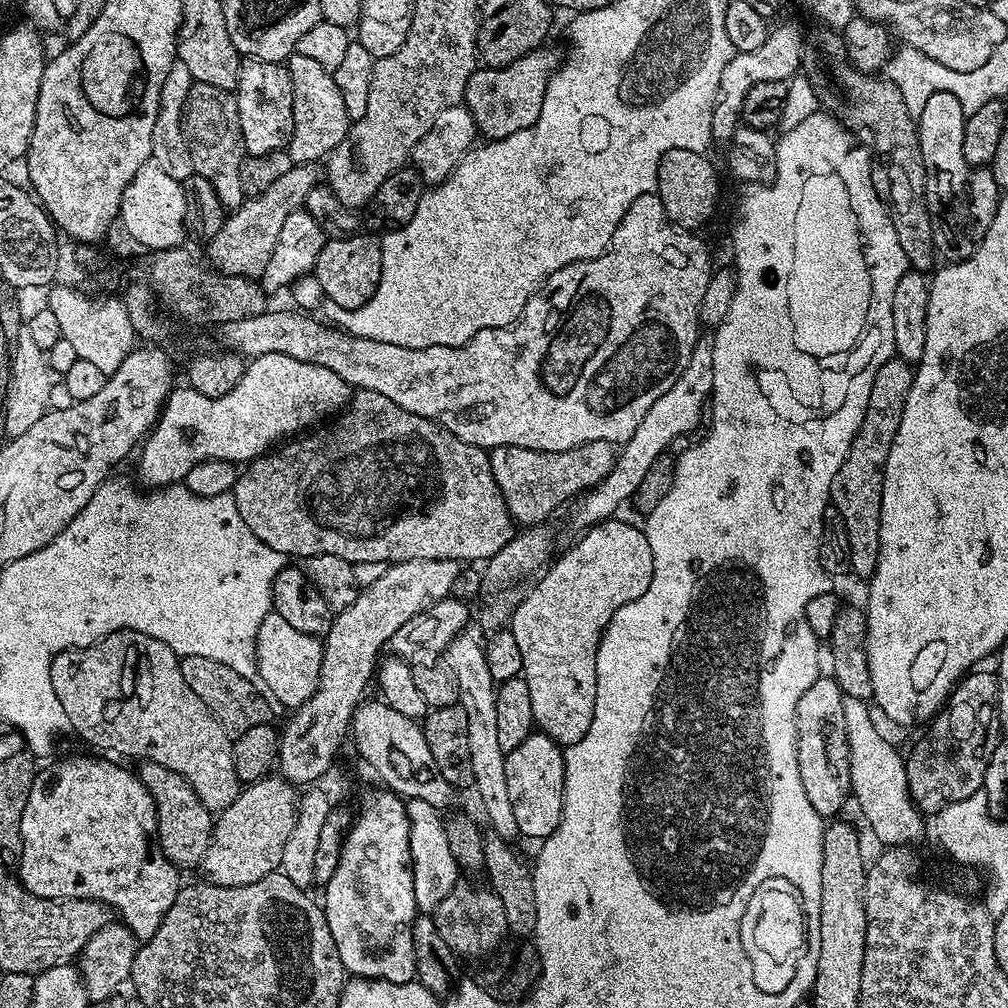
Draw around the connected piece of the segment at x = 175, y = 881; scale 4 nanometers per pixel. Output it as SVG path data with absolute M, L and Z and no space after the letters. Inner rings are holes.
M68 756L65 760L53 759L51 761L53 764L49 768L41 767L37 771L34 782L30 786L30 798L26 798L26 810L22 810L18 849L18 856L20 856L18 879L26 890L30 890L30 894L41 896L42 898L50 898L51 900L59 900L61 898L97 900L100 904L107 904L115 915L116 912L120 915L117 917L136 935L137 941L143 942L149 940L155 934L162 922L162 918L166 914L166 910L170 910L170 906L174 906L174 898L182 887L181 873L176 865L170 863L164 857L164 851L161 850L159 843L154 839L156 835L156 803L150 794L150 790L146 790L146 786L133 769L131 772L130 769L123 768L120 764L115 764L115 762L120 763L115 759L104 759L108 760L95 760L92 756Z

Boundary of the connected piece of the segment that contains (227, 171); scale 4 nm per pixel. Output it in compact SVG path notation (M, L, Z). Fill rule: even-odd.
M193 82L190 86L190 94L186 94L184 135L188 137L193 173L210 182L214 194L218 194L224 209L239 208L246 199L240 173L246 153L235 95L227 88Z

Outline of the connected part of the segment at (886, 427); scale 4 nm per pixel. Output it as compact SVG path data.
M893 358L878 366L874 382L870 386L870 402L866 406L862 426L858 426L842 466L838 474L834 474L830 504L838 510L846 526L851 575L871 578L878 566L884 467L890 446L894 442L894 434L898 434L898 422L902 422L902 410L906 410L906 398L910 398L913 375L913 365L907 360Z

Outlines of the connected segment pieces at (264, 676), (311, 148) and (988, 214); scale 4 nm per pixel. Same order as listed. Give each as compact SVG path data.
M275 610L258 626L256 634L256 670L258 680L265 689L272 691L271 699L285 704L288 710L301 708L316 693L322 670L323 643L310 634L302 634L302 630L294 630L286 618L282 618Z
M306 54L288 57L286 67L292 83L292 109L294 126L286 149L293 164L316 164L323 161L346 138L350 121L346 114L346 102L342 102L342 90L319 62L306 58Z
M943 91L930 94L930 98L926 98L926 106L922 106L918 114L922 166L926 174L926 206L930 210L934 246L937 253L948 262L970 258L970 254L974 254L974 250L980 247L982 238L986 238L986 230L990 230L990 222L994 222L996 205L1000 203L1002 195L1002 189L991 171L987 167L966 162L966 154L962 154L962 130L965 119L966 113L962 102L954 98L954 94Z

